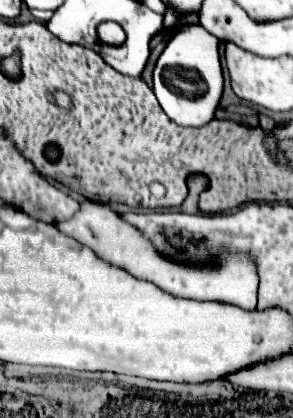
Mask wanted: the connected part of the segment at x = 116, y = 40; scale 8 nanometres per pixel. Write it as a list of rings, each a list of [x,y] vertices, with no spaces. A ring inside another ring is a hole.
[[[104,22],[104,24],[100,24],[100,26],[98,26],[98,36],[100,36],[100,40],[102,40],[104,44],[116,44],[116,46],[126,40],[126,36],[124,36],[122,30],[120,30],[120,26],[114,24],[114,22]]]

